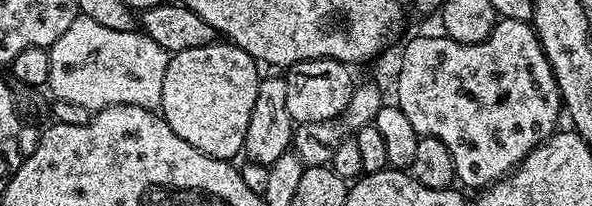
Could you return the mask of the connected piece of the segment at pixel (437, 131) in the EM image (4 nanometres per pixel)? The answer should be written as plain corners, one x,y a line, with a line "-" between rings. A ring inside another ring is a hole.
498,18
495,29
482,43
460,43
448,37
440,38
436,39
433,35
421,35
418,39
413,39
406,45
405,52
401,55
401,68
397,71
397,99
395,99
395,106
403,109
404,115
407,116
407,121
411,121
411,125
415,125
418,135
435,137
439,141
443,141
443,145
447,145
447,149
451,153
451,161
455,161
455,176
459,183
461,179
462,185
460,184
460,186
462,188
477,187
476,189
484,189
490,187
492,183
496,183
503,176
508,175
536,147
541,146
545,140
554,135
559,127
557,122
563,119
561,94
557,88
551,65
545,56
545,51
537,39
537,32
524,19

